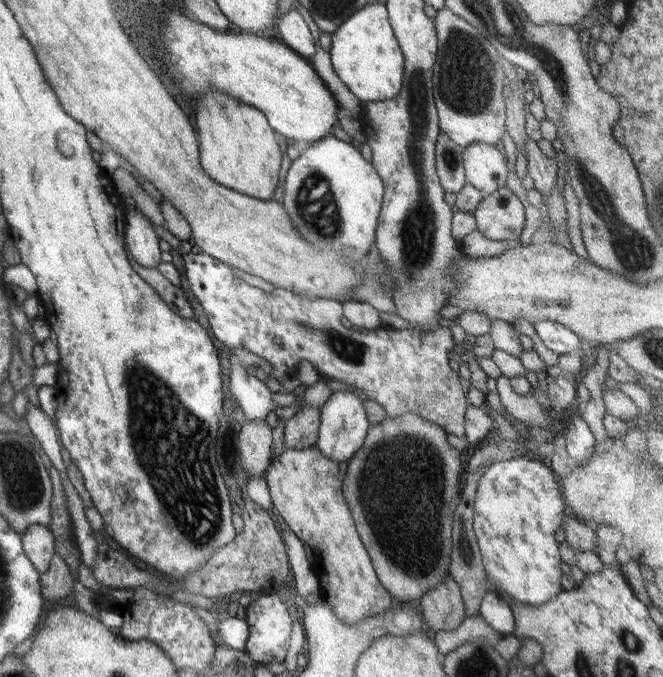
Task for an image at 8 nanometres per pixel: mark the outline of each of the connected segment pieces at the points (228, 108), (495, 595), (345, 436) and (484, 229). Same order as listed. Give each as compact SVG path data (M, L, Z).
M208 90L198 100L196 124L201 165L212 180L258 200L273 197L280 180L282 150L278 145L278 134L262 111L218 90Z
M487 592L483 596L479 614L496 632L503 635L514 632L516 621L513 610L499 592Z
M340 391L333 393L326 404L320 407L321 424L316 445L324 456L332 460L331 462L348 462L349 458L354 456L354 452L362 448L371 426L363 402L351 392Z
M507 186L484 194L473 215L478 232L490 240L504 240L511 244L517 243L526 224L522 202Z

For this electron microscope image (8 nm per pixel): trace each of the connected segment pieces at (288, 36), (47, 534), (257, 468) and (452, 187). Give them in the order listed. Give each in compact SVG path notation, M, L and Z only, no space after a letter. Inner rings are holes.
M290 9L280 17L277 36L284 45L294 49L300 56L308 60L316 54L314 37L297 9Z
M32 524L21 534L21 539L23 550L34 568L40 574L48 571L56 546L50 528L41 524Z
M251 420L240 431L242 466L252 477L265 477L273 461L273 429L262 420Z
M444 133L440 134L435 146L436 170L446 192L460 192L467 183L463 152L464 149L452 138Z

